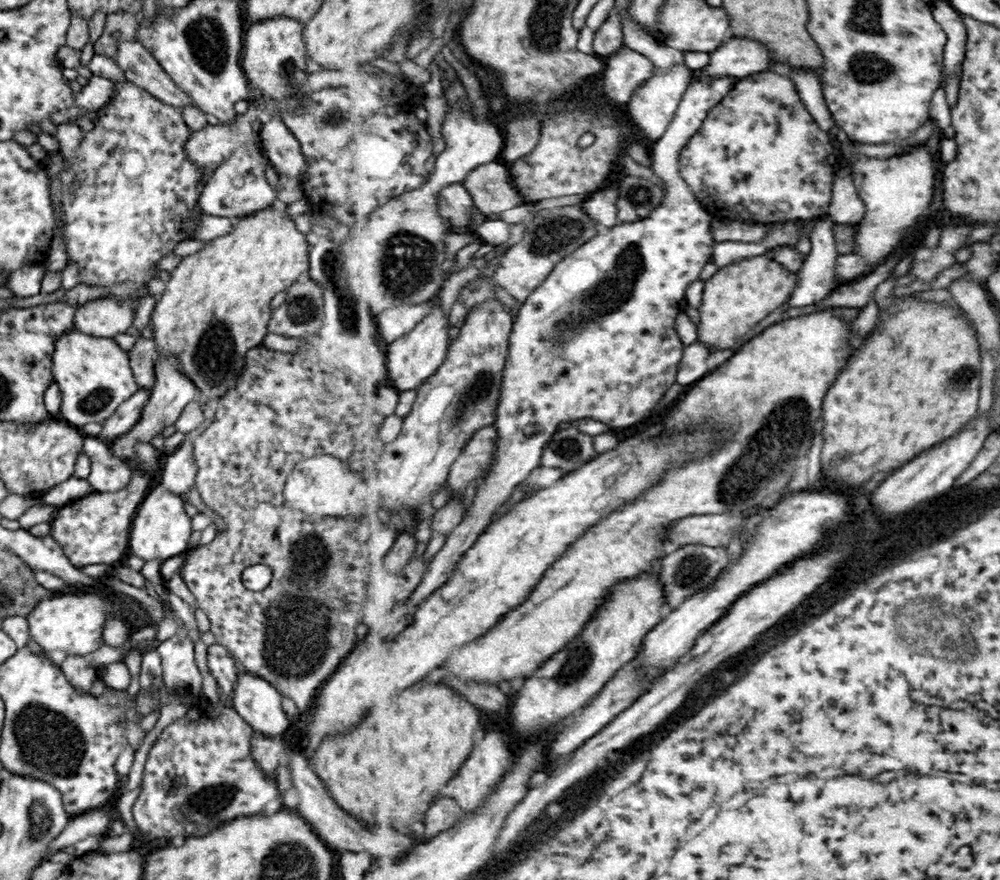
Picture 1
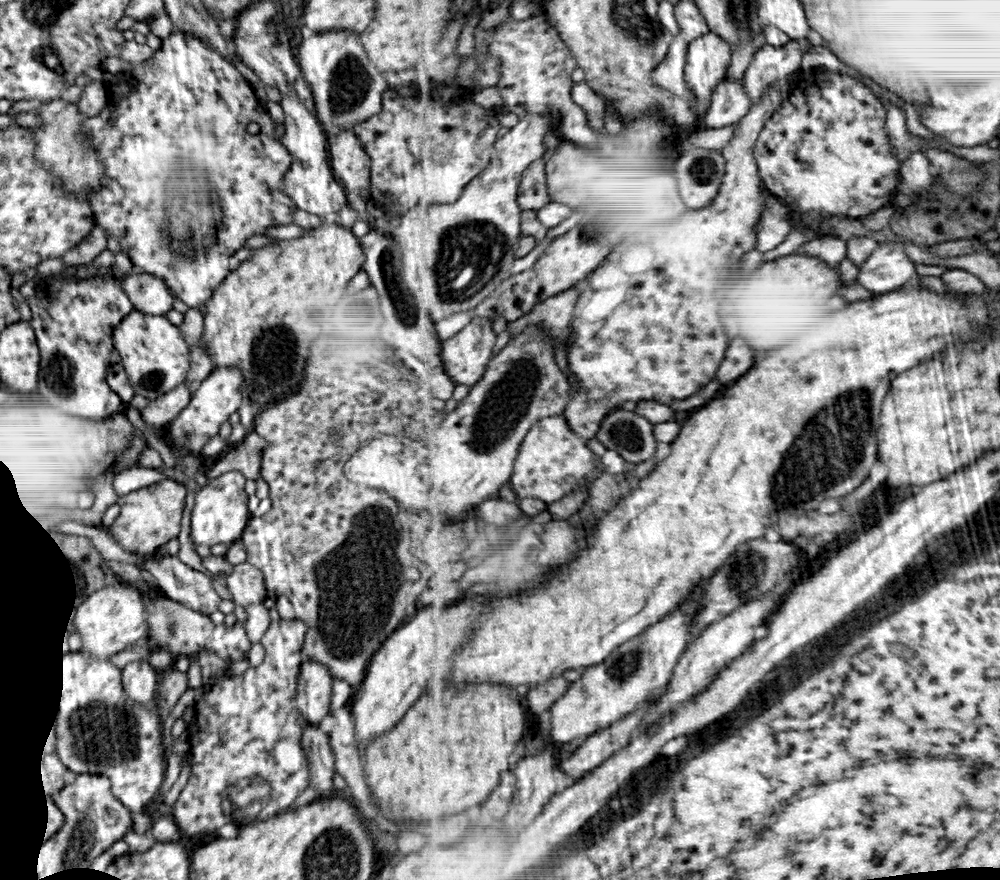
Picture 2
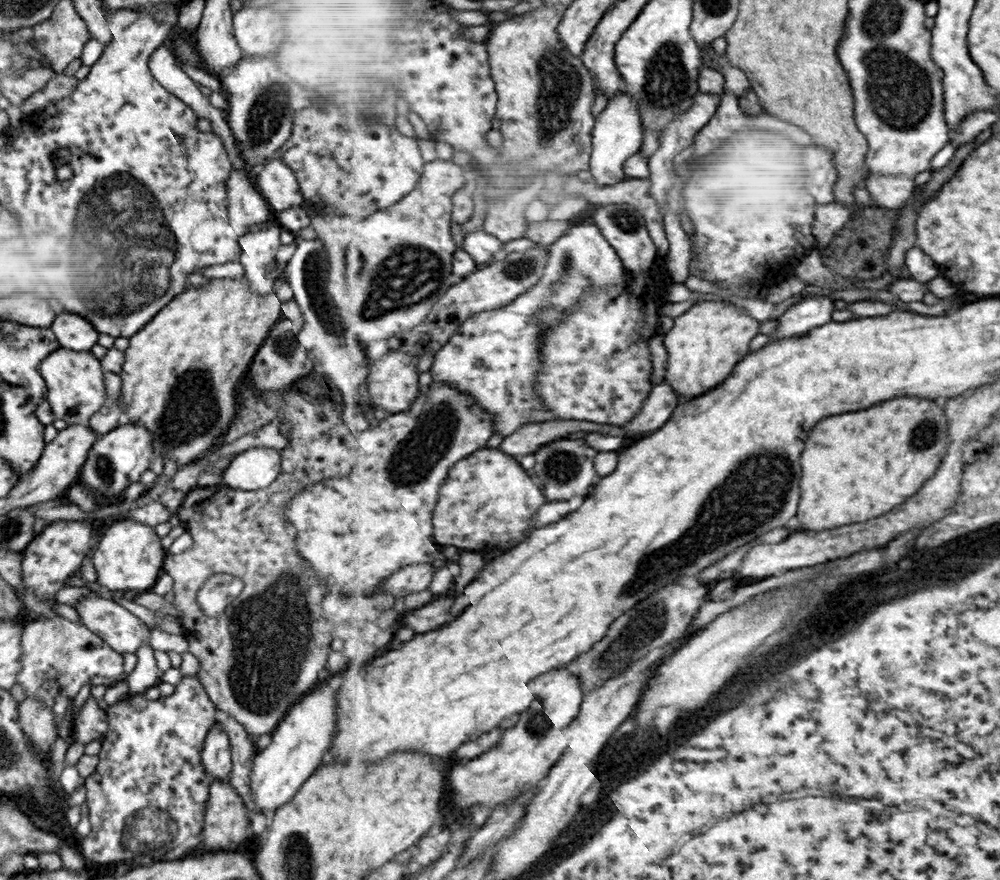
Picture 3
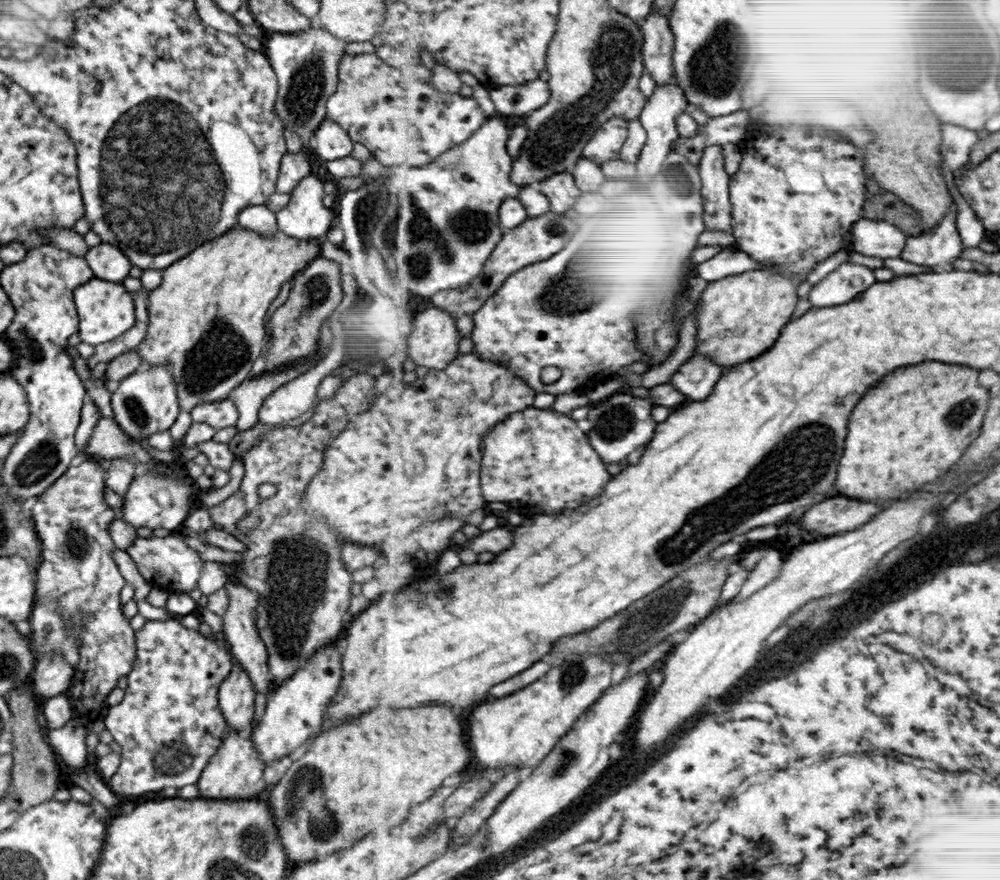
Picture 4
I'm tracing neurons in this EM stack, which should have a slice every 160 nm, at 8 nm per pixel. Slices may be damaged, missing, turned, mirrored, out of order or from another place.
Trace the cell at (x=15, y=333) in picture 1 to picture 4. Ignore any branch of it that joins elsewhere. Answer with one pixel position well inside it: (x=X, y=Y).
(x=40, y=288)

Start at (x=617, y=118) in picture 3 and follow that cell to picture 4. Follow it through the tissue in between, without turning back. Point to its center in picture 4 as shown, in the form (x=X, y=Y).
(x=660, y=116)

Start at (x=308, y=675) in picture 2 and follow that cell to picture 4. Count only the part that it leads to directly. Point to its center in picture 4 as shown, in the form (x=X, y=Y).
(x=235, y=695)

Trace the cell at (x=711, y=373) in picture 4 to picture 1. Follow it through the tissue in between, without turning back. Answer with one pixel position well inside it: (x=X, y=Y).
(x=694, y=368)

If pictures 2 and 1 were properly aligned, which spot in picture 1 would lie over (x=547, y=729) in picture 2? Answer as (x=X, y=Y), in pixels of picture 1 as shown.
(x=499, y=745)

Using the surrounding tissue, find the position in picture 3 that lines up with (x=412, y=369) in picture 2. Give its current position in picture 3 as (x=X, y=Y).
(x=337, y=384)

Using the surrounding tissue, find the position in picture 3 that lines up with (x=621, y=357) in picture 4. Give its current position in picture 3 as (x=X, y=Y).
(x=574, y=402)

